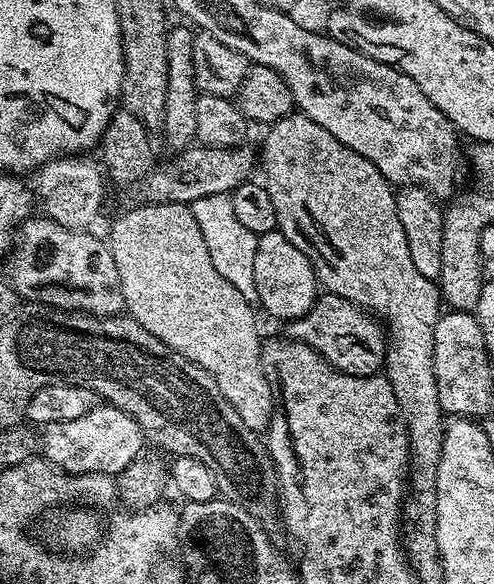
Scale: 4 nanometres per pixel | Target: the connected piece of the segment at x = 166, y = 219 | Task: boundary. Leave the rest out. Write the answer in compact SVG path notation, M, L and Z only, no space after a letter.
M144 203L139 206L133 211L126 212L125 215L118 216L112 223L112 232L106 235L107 245L114 255L115 264L118 265L119 276L122 279L122 294L125 298L124 306L127 314L136 319L138 325L142 325L142 329L146 329L146 333L154 333L154 337L158 337L158 341L162 341L167 347L174 349L174 353L182 353L182 357L186 357L191 363L198 365L202 371L210 373L210 377L218 385L222 397L226 397L226 401L230 401L234 413L238 413L238 417L242 417L242 421L246 421L250 430L257 433L267 432L274 414L274 400L260 360L262 338L260 339L260 331L256 328L256 315L252 312L255 311L253 304L248 303L246 297L242 297L242 293L238 293L238 289L234 289L234 285L230 285L230 281L226 281L226 277L222 277L222 273L218 273L218 269L214 269L214 261L210 261L210 249L206 249L206 240L202 238L202 229L198 229L198 221L194 221L194 213L189 204Z

